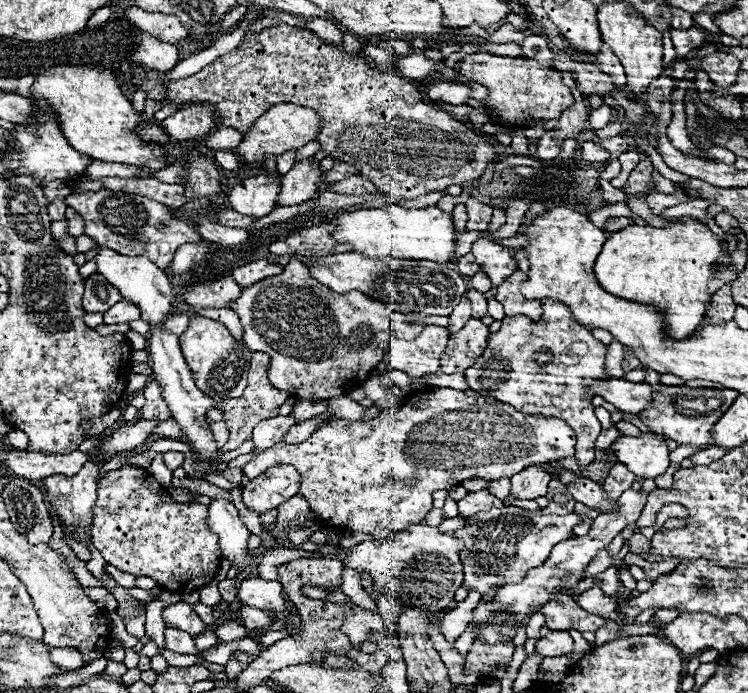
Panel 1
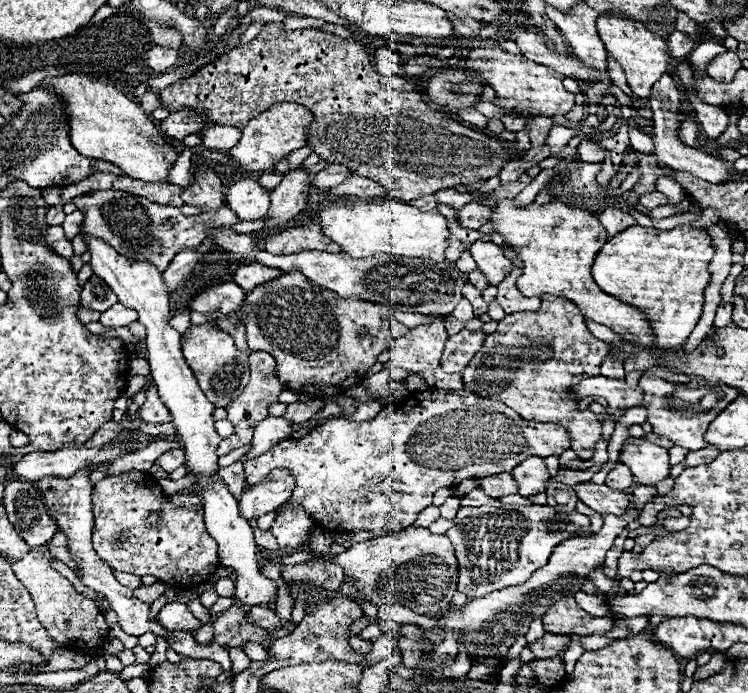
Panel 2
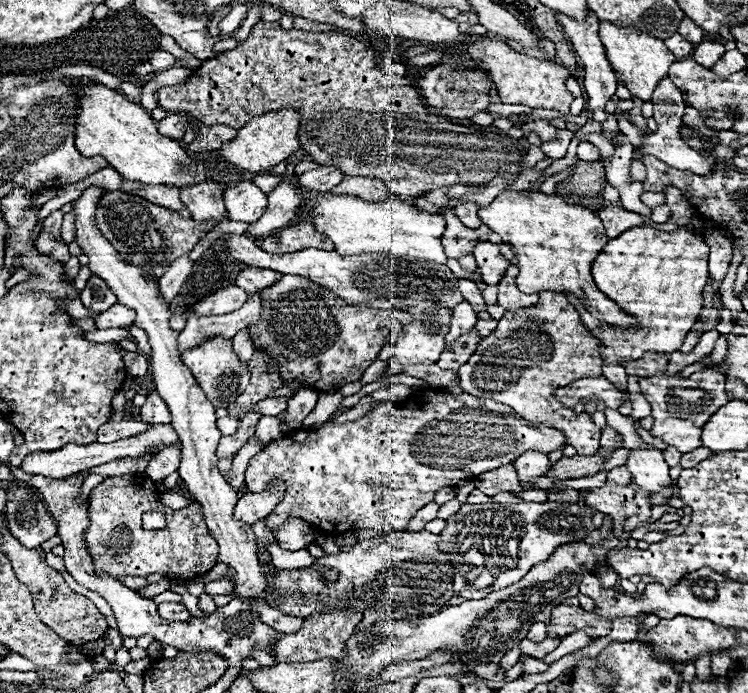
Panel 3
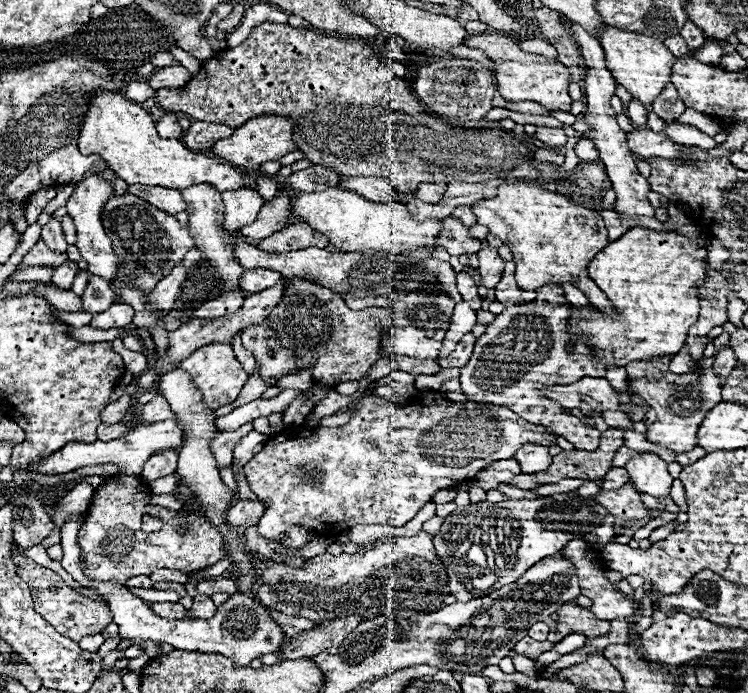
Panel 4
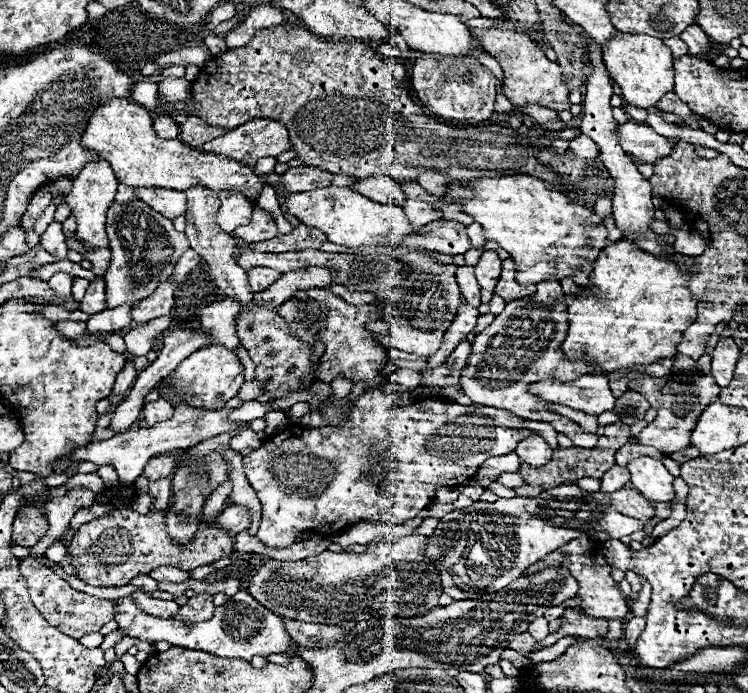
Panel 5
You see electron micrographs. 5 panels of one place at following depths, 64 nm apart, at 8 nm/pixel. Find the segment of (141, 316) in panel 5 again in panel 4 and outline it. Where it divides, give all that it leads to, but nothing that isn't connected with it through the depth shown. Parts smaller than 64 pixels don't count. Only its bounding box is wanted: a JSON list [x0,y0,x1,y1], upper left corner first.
[148,262,186,314]

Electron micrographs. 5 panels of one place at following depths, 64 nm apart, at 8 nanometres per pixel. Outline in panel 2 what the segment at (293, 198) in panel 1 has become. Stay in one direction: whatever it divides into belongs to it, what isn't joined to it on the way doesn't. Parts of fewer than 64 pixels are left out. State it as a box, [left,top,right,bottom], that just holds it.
[266,166,312,228]

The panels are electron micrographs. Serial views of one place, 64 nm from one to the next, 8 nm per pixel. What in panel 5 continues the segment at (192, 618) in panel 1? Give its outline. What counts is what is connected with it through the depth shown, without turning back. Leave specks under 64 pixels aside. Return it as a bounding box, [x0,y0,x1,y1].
[132,592,180,618]

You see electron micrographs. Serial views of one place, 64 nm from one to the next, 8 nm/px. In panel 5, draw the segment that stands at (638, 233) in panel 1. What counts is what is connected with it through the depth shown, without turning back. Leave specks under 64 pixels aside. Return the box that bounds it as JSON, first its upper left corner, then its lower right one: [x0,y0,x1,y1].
[562,236,696,372]

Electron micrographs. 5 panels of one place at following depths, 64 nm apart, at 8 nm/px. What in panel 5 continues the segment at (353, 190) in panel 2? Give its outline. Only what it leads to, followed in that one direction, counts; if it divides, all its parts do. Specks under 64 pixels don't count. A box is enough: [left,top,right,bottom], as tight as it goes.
[350,174,406,206]

